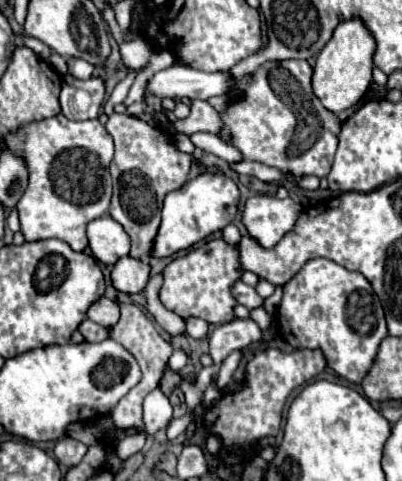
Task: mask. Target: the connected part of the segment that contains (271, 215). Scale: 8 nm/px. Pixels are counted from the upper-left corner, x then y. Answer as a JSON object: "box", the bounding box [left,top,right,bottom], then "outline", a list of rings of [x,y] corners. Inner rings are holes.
{"box":[241,195,301,249],"outline":[[[253,195],[245,201],[241,223],[261,247],[271,249],[293,231],[301,211],[301,203],[291,197],[277,199],[271,195]]]}

